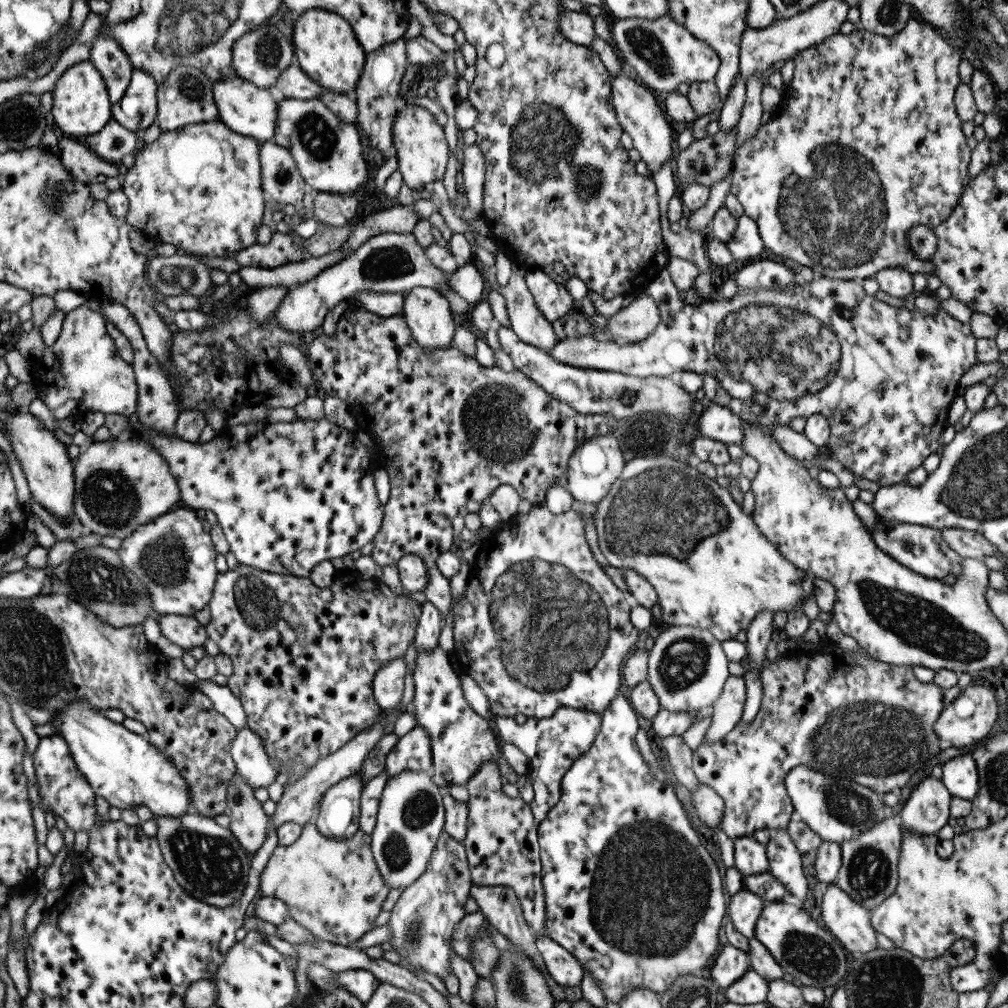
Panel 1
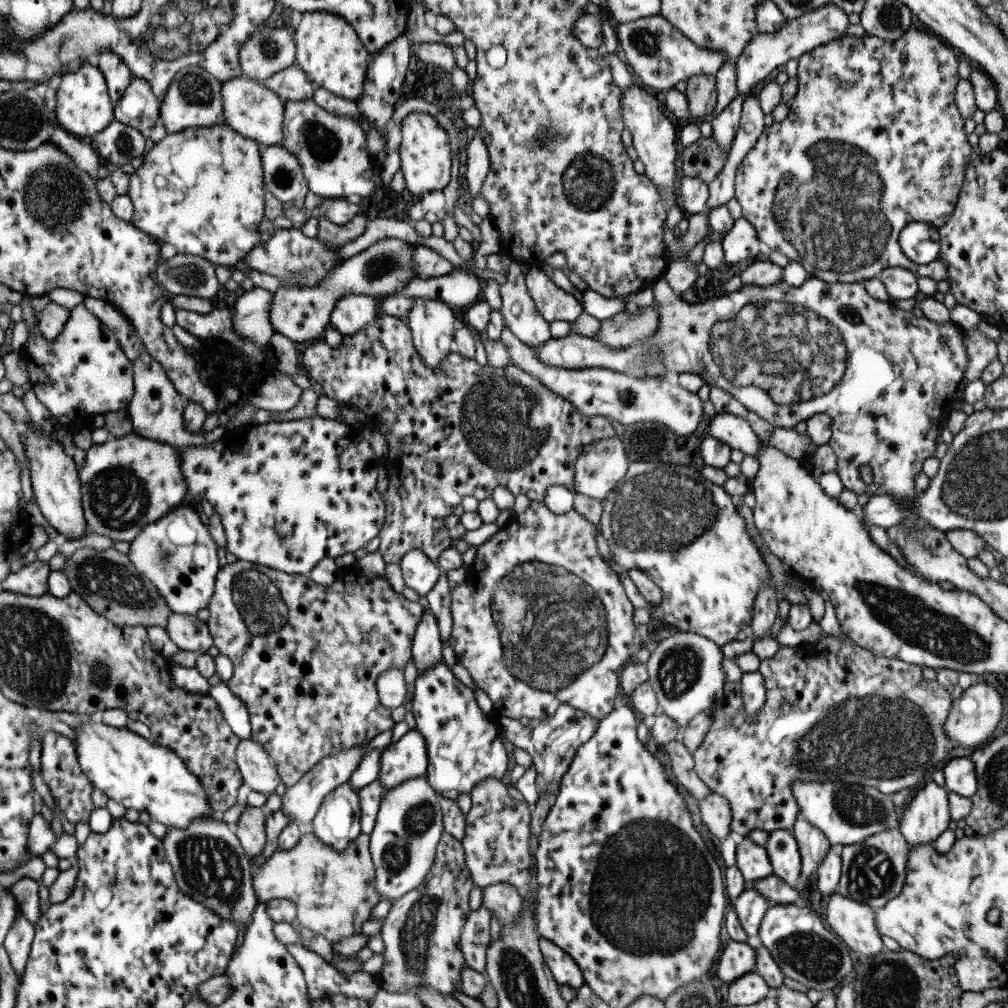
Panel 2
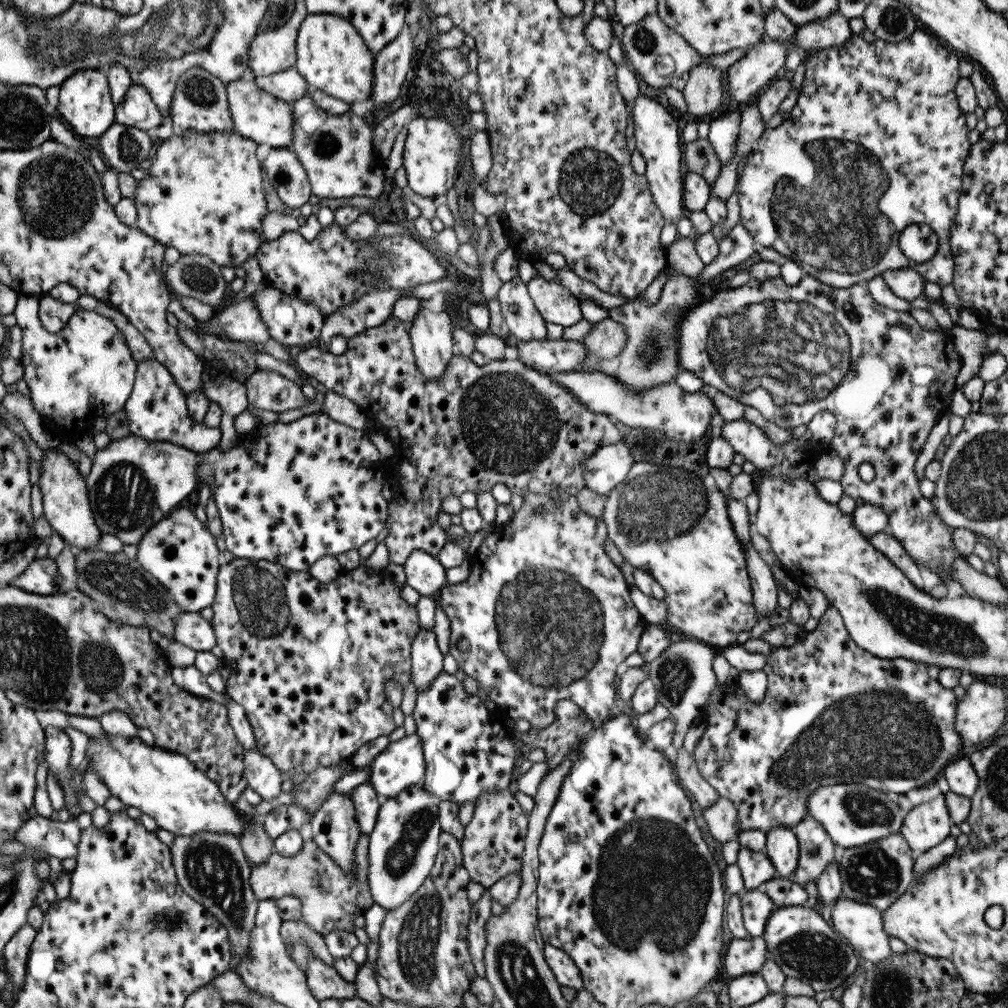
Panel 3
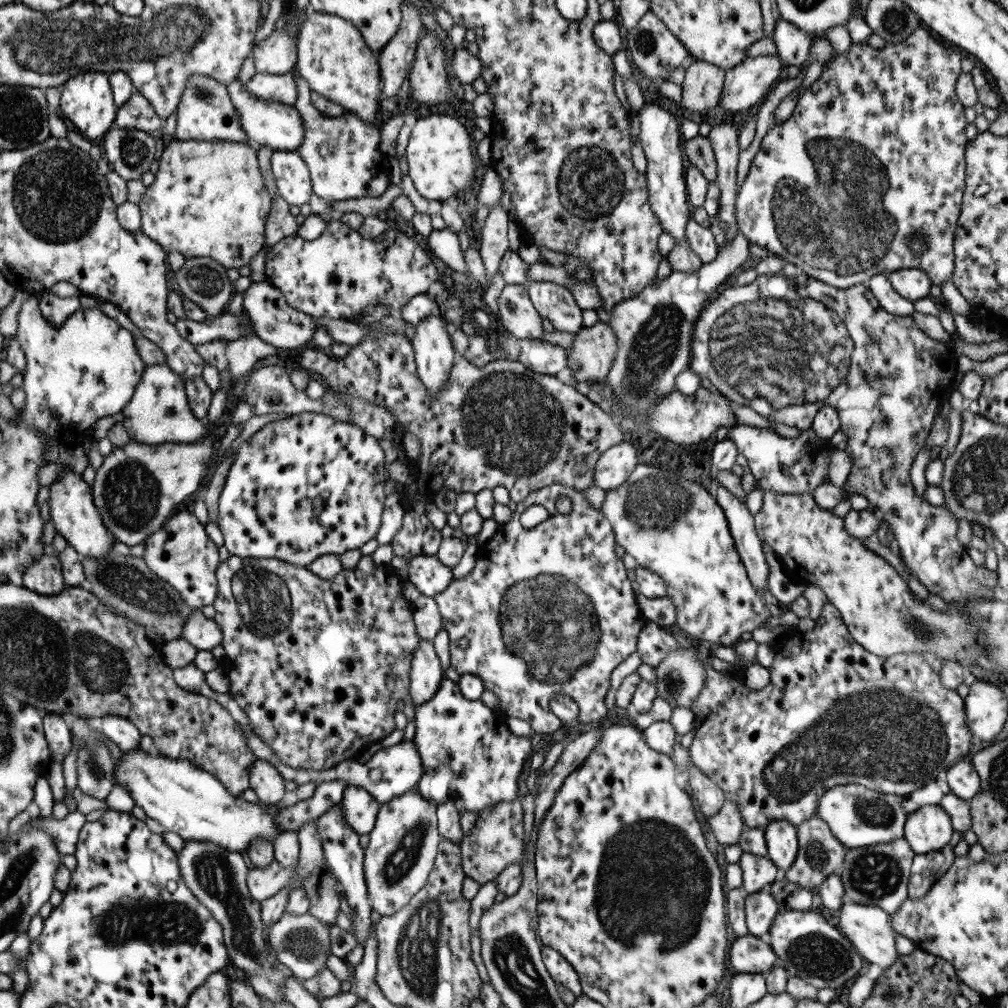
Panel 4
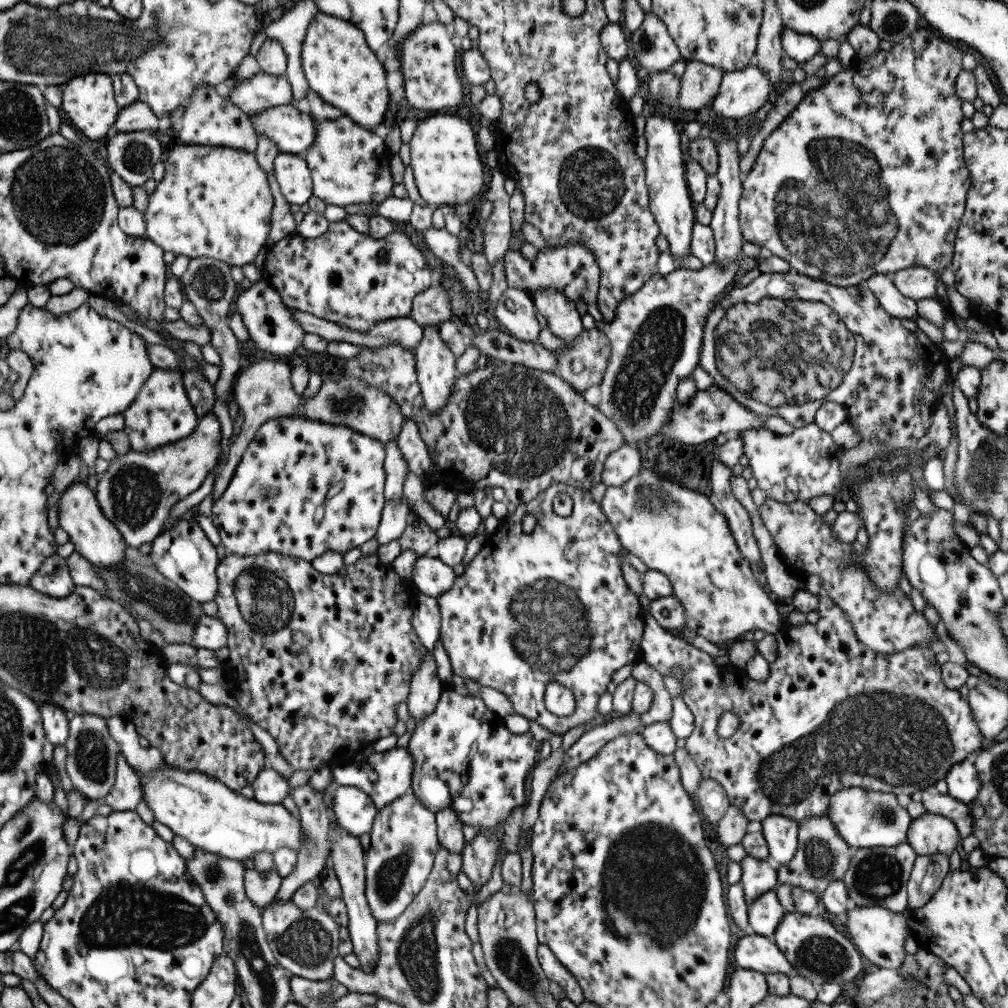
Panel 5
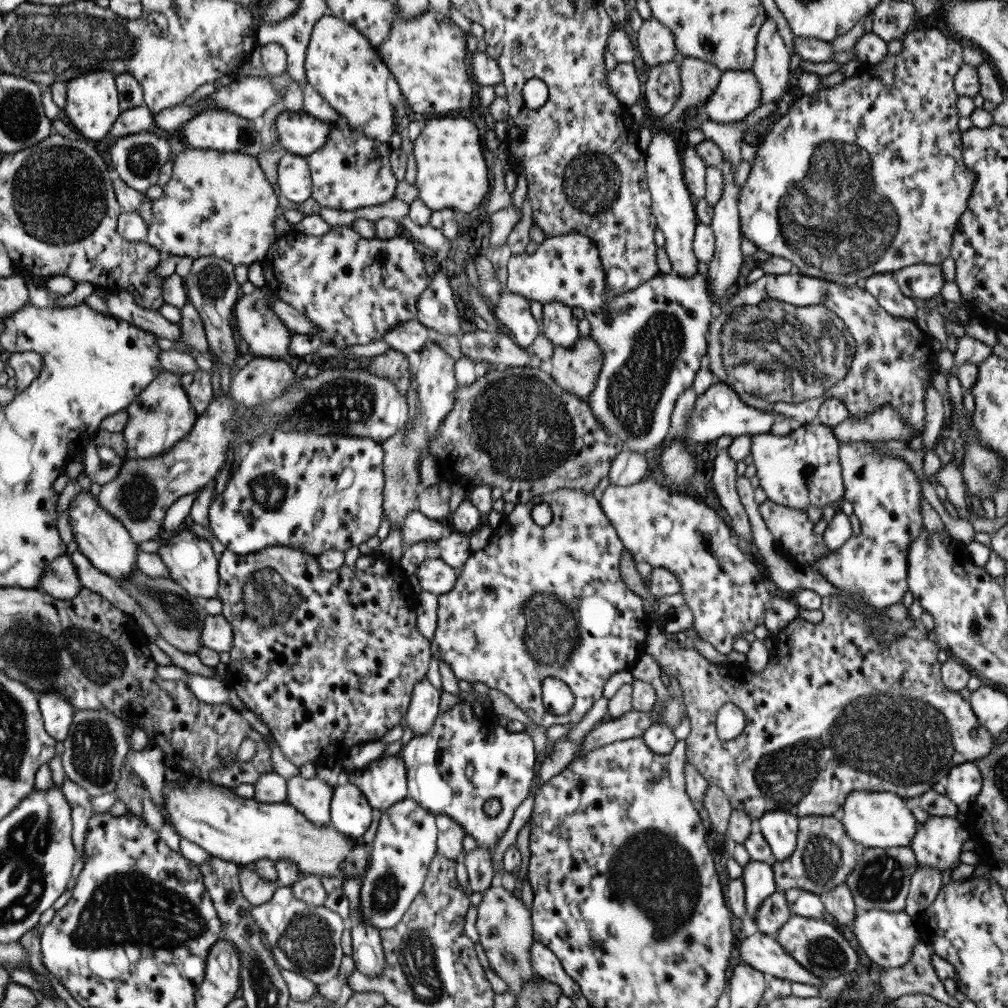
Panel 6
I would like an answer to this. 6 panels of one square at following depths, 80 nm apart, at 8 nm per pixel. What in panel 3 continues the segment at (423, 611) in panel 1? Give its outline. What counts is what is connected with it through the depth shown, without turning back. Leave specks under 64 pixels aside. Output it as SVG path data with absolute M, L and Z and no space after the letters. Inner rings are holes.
M421 627L410 644L410 680L416 694L427 690L429 683L439 674L442 658L433 629Z

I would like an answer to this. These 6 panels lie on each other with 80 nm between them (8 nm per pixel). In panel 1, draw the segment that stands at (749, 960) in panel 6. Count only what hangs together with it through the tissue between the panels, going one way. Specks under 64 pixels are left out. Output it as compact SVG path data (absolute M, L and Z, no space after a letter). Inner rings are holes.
M729 944L721 946L707 968L709 978L715 981L719 987L727 988L749 971L747 953Z

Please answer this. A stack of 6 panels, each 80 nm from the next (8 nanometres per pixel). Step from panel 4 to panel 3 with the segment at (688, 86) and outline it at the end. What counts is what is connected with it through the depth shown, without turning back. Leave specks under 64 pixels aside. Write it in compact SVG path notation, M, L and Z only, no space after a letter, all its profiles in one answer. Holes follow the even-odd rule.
M708 62L696 64L685 77L682 95L689 118L698 120L703 114L710 114L722 105L724 72L713 69Z

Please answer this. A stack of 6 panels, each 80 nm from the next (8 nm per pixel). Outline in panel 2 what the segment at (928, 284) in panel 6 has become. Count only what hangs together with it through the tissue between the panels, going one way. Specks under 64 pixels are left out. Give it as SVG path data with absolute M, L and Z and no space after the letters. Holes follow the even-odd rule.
M887 267L880 270L878 279L883 283L890 298L907 300L918 297L917 276L903 267Z

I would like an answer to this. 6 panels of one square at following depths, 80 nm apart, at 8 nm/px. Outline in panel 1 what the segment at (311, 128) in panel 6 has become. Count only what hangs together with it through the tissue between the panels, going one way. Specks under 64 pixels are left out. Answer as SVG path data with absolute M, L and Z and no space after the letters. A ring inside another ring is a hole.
M238 77L215 81L212 88L212 97L217 107L218 120L229 130L248 136L255 140L272 140L275 126L276 104L265 88L258 88Z

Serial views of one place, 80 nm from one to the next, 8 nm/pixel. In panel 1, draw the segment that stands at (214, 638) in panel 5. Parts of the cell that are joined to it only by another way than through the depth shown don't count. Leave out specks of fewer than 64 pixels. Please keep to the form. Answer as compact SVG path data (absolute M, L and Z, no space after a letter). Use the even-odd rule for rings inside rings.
M165 614L158 618L157 623L161 634L171 644L177 644L183 649L202 646L207 638L205 627L194 616Z

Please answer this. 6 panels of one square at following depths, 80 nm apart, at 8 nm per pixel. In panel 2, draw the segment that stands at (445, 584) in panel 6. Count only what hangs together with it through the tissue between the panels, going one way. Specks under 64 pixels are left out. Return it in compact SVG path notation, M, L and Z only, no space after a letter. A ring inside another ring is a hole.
M417 550L407 552L398 564L404 586L417 592L419 596L425 597L441 574L435 562Z

